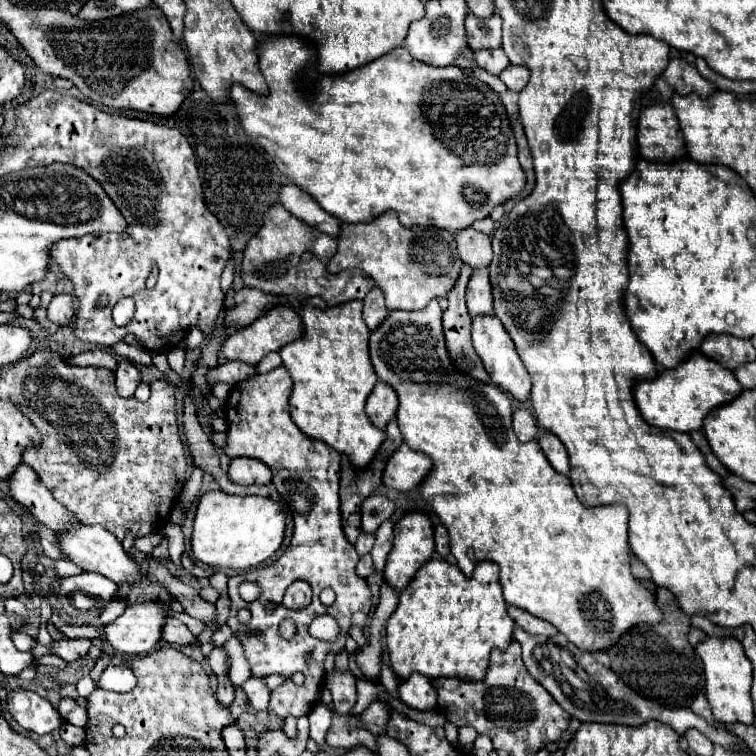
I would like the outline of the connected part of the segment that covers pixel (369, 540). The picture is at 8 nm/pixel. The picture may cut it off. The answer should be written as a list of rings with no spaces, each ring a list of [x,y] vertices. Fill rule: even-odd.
[[[360,533],[358,541],[354,543],[358,555],[366,555],[366,553],[370,553],[370,551],[372,551],[372,545],[374,545],[374,535],[372,535],[372,533]]]

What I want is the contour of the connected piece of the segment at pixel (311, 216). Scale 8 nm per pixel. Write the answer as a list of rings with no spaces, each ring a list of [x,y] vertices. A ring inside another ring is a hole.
[[[282,185],[278,189],[278,201],[300,221],[314,225],[316,229],[320,229],[322,233],[328,233],[332,237],[338,235],[340,221],[334,215],[326,213],[308,193],[298,189],[296,185]]]

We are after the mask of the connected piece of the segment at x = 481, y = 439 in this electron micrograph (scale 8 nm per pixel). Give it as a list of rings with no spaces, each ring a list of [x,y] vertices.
[[[436,299],[430,301],[428,307],[420,309],[420,311],[390,311],[388,317],[380,323],[380,327],[376,331],[370,333],[370,361],[374,367],[374,373],[380,381],[388,383],[396,395],[398,395],[398,425],[402,425],[402,437],[404,443],[414,449],[414,451],[422,451],[432,459],[432,469],[426,475],[426,479],[418,485],[420,489],[420,497],[424,501],[424,505],[428,509],[432,509],[438,519],[444,523],[444,527],[448,529],[448,537],[450,537],[450,553],[456,557],[458,567],[462,569],[462,573],[466,577],[472,575],[474,563],[488,559],[500,565],[500,576],[502,580],[503,597],[508,605],[520,607],[520,609],[528,609],[532,615],[550,621],[554,627],[558,627],[560,633],[564,633],[576,647],[590,651],[590,649],[608,649],[612,645],[612,641],[618,641],[618,637],[630,629],[632,625],[638,623],[658,623],[662,619],[660,609],[656,607],[654,595],[650,591],[646,591],[630,573],[630,547],[628,547],[628,511],[624,509],[624,505],[602,505],[602,507],[586,507],[584,503],[580,503],[580,499],[576,497],[572,483],[568,479],[568,475],[556,473],[552,469],[552,465],[548,463],[546,455],[542,453],[540,445],[536,441],[528,441],[522,443],[518,441],[518,437],[512,431],[512,401],[510,397],[498,389],[496,385],[490,383],[482,383],[476,381],[474,377],[468,377],[466,373],[460,373],[458,369],[426,369],[424,363],[428,359],[448,359],[448,347],[444,345],[444,331],[442,331],[442,309],[438,305]]]

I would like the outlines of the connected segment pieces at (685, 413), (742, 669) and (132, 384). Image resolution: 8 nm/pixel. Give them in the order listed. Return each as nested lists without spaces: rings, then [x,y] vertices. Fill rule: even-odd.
[[[700,351],[690,353],[674,369],[660,371],[654,379],[636,381],[632,389],[636,407],[648,425],[682,433],[700,429],[710,409],[732,401],[734,397],[740,395],[740,391],[742,387],[736,381],[734,373],[730,369],[724,369],[724,365],[720,365],[718,361],[704,357],[704,353]]]
[[[706,637],[694,649],[704,663],[706,699],[712,707],[714,719],[724,725],[732,725],[738,721],[744,725],[750,725],[754,719],[754,707],[750,699],[752,663],[748,661],[748,657],[744,657],[744,647],[740,645],[740,641],[732,637]]]
[[[122,359],[114,371],[116,375],[116,389],[122,397],[132,397],[136,387],[140,385],[140,369],[132,363]]]

